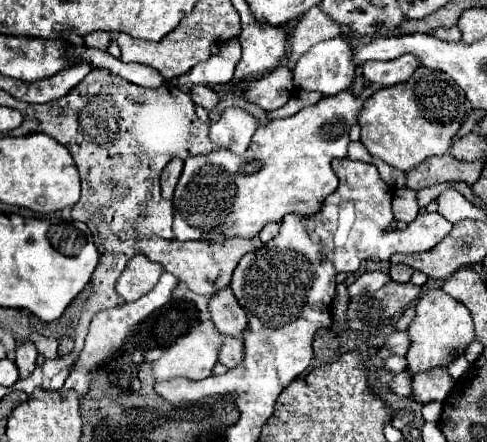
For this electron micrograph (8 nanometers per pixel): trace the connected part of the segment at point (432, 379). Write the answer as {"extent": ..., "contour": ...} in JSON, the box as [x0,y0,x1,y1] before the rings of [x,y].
{"extent":[411,368,453,402],"contour":[[[435,368],[435,370],[425,370],[423,374],[413,374],[411,376],[411,398],[415,402],[433,402],[439,400],[443,402],[447,394],[453,388],[453,380],[447,374],[447,368]]]}

